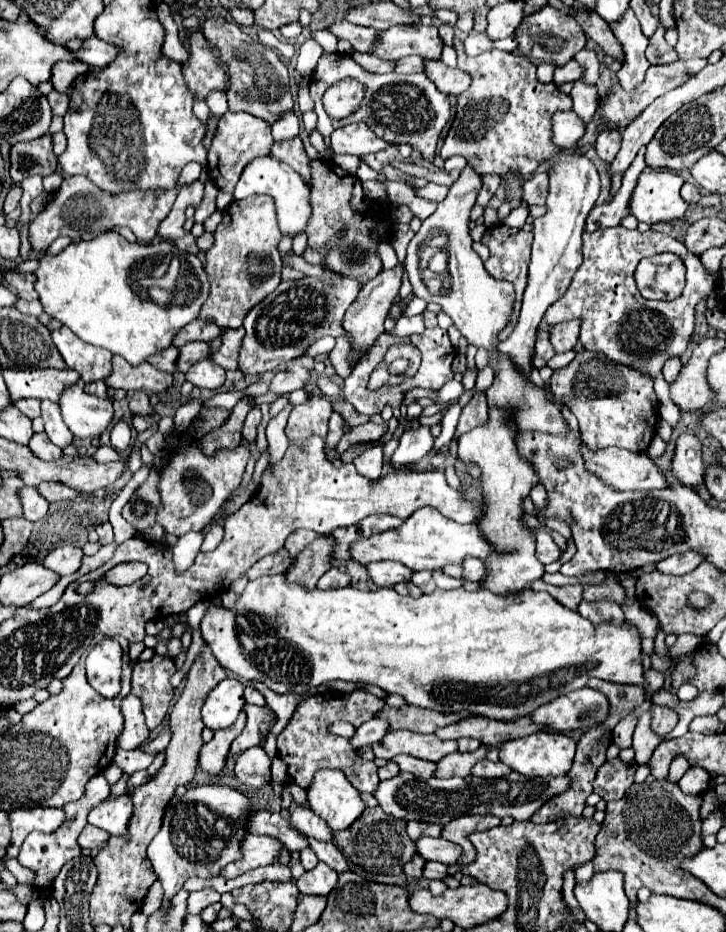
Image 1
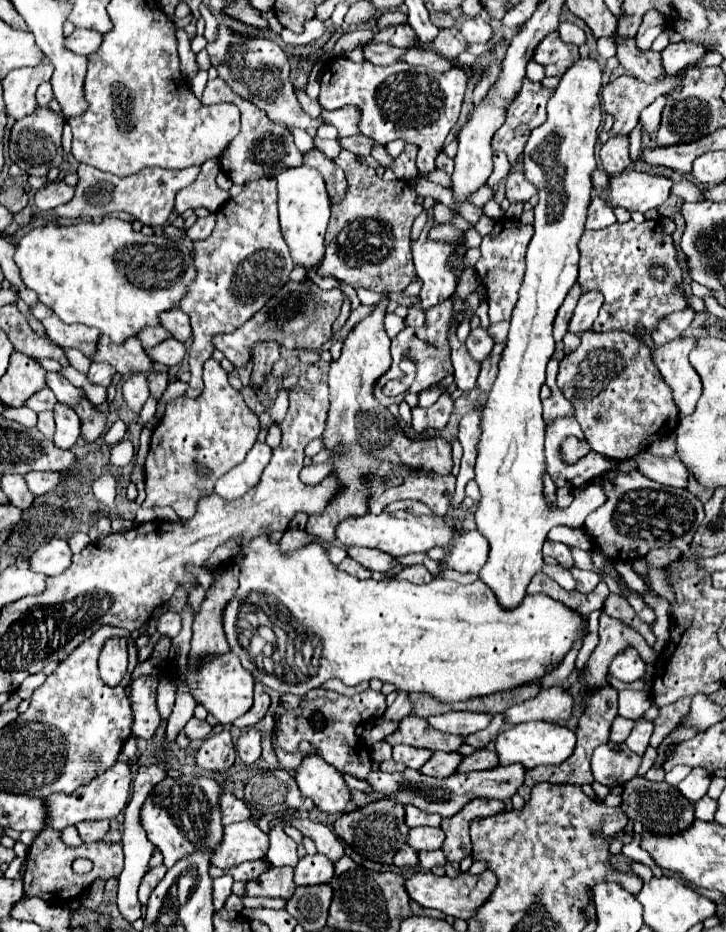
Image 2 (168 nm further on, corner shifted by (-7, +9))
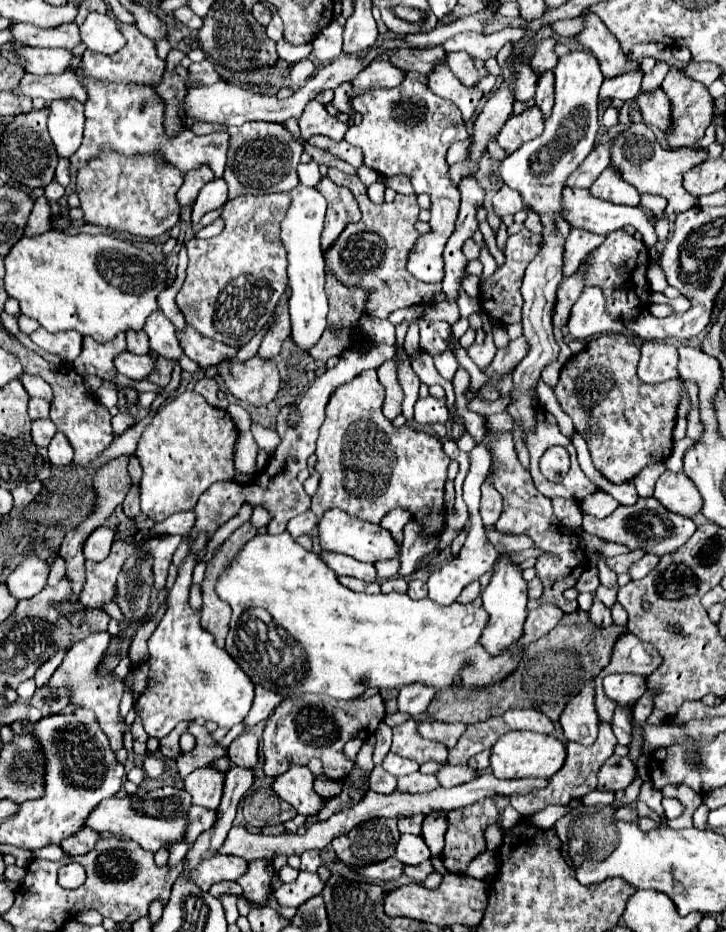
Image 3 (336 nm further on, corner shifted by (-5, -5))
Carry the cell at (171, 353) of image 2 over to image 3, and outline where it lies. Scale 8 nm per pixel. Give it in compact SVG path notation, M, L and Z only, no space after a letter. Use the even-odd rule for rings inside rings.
M124 352L114 360L118 372L130 380L144 380L148 374L156 372L156 362L158 362L158 356L154 354L136 356L130 352Z

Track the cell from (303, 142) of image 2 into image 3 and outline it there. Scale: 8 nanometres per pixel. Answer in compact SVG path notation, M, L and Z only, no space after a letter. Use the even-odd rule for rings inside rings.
M314 160L306 162L306 164L300 164L298 166L298 176L300 176L300 182L304 186L316 186L320 182L320 172L318 172L318 164Z

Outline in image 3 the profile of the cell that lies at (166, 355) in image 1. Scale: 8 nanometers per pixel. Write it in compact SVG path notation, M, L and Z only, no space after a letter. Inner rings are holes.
M126 332L126 340L128 340L128 350L132 354L148 354L150 352L150 344L148 344L148 336L146 332Z

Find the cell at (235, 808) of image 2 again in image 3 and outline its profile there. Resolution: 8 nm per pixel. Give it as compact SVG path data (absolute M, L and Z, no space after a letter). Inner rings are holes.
M192 806L188 812L188 828L186 828L186 842L192 844L202 832L210 830L214 826L218 812L202 806Z

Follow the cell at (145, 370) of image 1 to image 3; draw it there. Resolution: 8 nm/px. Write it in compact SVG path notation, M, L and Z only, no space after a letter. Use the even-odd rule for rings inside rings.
M120 332L112 342L100 344L92 336L84 336L82 354L74 360L74 372L80 376L94 374L102 380L112 380L118 372L114 368L114 356L126 352L126 336Z

